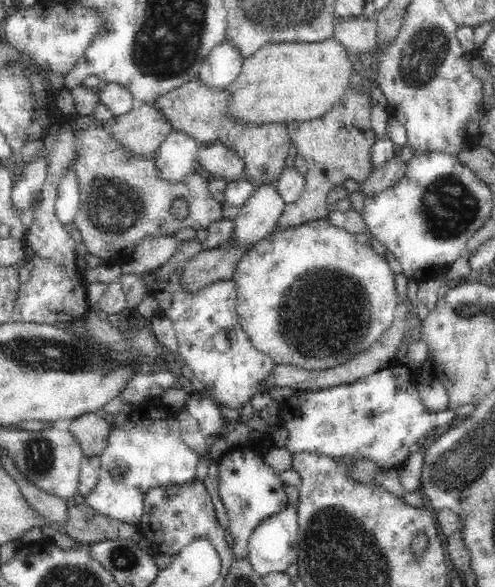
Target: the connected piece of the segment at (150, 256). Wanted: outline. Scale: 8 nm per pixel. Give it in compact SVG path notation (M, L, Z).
M147 237L133 252L132 258L121 265L124 274L144 274L160 268L174 250L172 237Z

